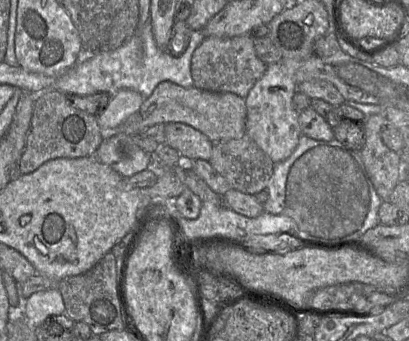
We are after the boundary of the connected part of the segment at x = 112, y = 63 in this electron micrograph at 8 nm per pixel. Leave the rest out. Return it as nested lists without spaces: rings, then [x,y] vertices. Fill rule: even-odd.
[[[149,17],[143,28],[136,30],[130,39],[117,49],[84,55],[75,65],[56,77],[53,88],[66,95],[91,95],[98,92],[114,95],[122,89],[131,89],[140,93],[144,100],[164,81],[190,88],[194,85],[191,57],[204,38],[203,30],[192,30],[185,51],[179,56],[174,56],[157,46]]]

